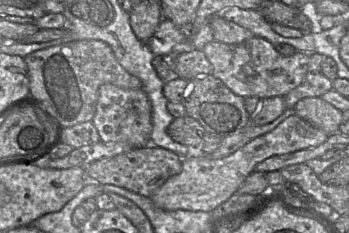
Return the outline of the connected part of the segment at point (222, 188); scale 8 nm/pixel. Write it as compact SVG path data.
M291 114L272 131L251 139L245 146L227 157L210 159L207 156L200 156L184 159L180 173L167 179L152 193L150 199L155 206L167 211L211 212L238 191L258 163L271 156L316 147L324 143L327 136L321 129Z

